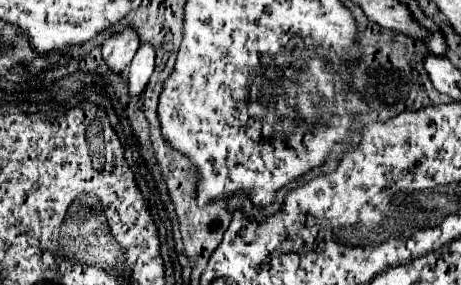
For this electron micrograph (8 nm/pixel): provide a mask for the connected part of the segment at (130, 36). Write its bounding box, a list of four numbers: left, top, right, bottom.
[102,30,140,74]

